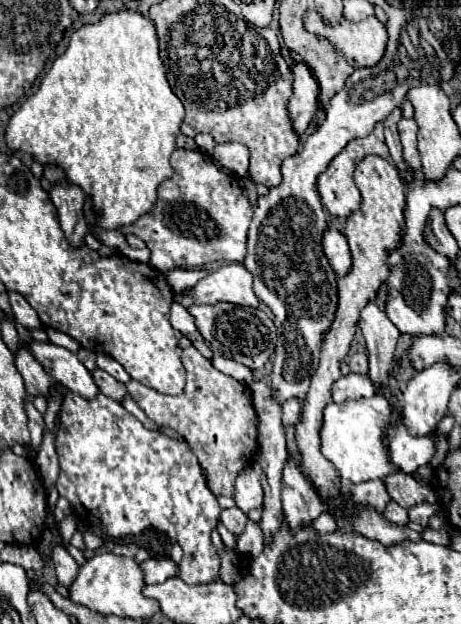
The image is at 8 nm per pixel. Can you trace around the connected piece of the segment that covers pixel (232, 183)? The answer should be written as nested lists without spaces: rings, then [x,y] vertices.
[[[175,149],[171,167],[175,173],[159,185],[155,207],[119,231],[125,237],[141,237],[151,251],[149,265],[161,273],[177,267],[201,267],[213,261],[241,263],[253,211],[239,187],[239,179],[217,169],[213,159],[201,151]]]

